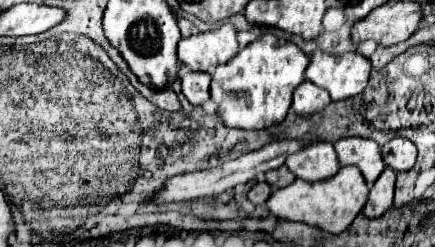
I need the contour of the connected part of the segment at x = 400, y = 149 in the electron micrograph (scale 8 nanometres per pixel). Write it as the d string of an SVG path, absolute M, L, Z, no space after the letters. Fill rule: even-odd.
M395 137L381 147L381 153L387 167L395 171L409 171L415 165L417 147L405 137Z

